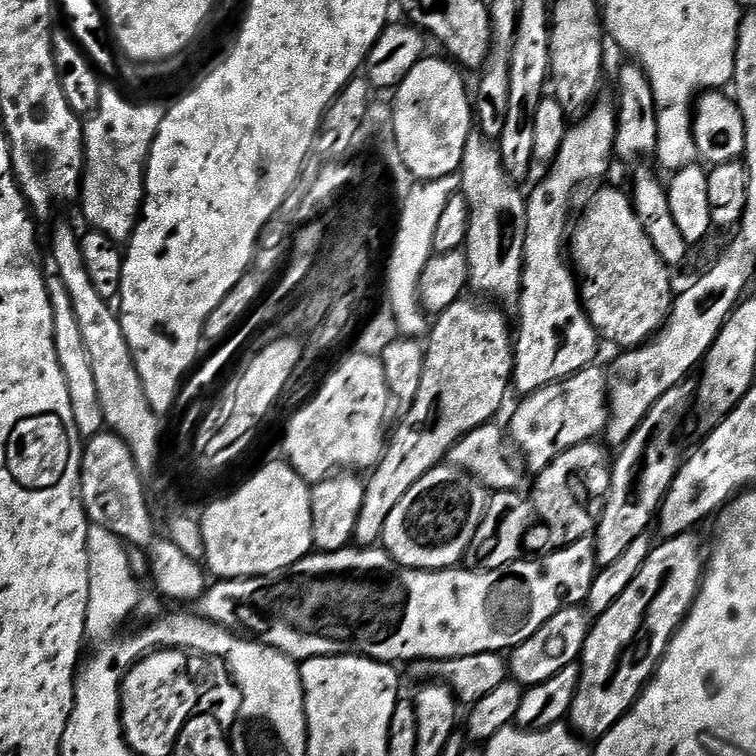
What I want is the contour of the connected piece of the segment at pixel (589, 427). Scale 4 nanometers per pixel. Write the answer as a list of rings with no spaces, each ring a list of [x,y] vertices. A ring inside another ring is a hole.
[[[589,366],[580,372],[567,376],[565,380],[559,380],[556,384],[547,384],[537,392],[523,397],[514,414],[513,422],[510,427],[512,440],[524,451],[524,458],[528,461],[529,473],[535,474],[542,471],[558,454],[570,450],[570,446],[586,444],[597,439],[596,436],[605,431],[608,427],[608,376],[597,366]]]

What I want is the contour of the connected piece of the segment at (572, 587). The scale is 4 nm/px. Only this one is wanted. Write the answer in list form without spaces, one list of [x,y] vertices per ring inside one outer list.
[[[592,536],[582,538],[565,548],[557,548],[547,554],[537,555],[536,560],[521,558],[512,564],[502,566],[498,570],[482,572],[467,566],[457,566],[455,568],[442,568],[439,570],[429,570],[427,568],[407,568],[402,566],[394,557],[389,556],[380,546],[349,546],[337,552],[317,552],[304,556],[294,566],[286,570],[278,570],[274,574],[265,576],[251,576],[241,580],[221,580],[215,581],[216,585],[209,587],[202,597],[204,609],[202,615],[205,620],[210,620],[214,624],[221,624],[229,630],[235,629],[236,623],[240,623],[245,628],[245,633],[251,634],[255,639],[266,643],[271,648],[277,648],[282,654],[286,654],[290,659],[303,662],[315,656],[346,656],[355,654],[357,656],[369,656],[372,660],[382,660],[385,662],[397,662],[405,660],[453,660],[462,658],[466,654],[486,654],[487,652],[507,653],[513,648],[517,648],[526,638],[538,634],[558,610],[580,606],[585,603],[590,594],[590,586],[594,582],[598,571],[596,563],[596,541]]]

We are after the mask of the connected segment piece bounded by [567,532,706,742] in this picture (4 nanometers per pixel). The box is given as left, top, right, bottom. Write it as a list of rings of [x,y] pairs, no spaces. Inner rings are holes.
[[[683,532],[680,536],[661,539],[653,547],[646,562],[642,562],[642,570],[638,570],[634,582],[630,582],[626,590],[622,590],[618,602],[614,602],[610,610],[595,617],[594,623],[589,627],[584,649],[580,652],[580,681],[567,715],[570,727],[577,736],[588,742],[601,740],[632,709],[641,690],[648,685],[656,667],[660,665],[674,634],[692,609],[692,603],[700,592],[705,567],[706,556],[703,551],[700,553],[700,540],[696,534]]]

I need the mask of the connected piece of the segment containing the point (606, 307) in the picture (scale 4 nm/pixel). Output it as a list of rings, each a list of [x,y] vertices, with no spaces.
[[[604,188],[589,202],[588,209],[577,224],[575,221],[570,232],[570,260],[578,273],[580,299],[603,339],[616,342],[622,350],[638,348],[664,327],[674,299],[673,273],[668,264],[662,262],[658,250],[654,250],[654,242],[650,242],[650,234],[646,234],[632,205],[632,197],[625,189],[623,192],[620,188]]]

